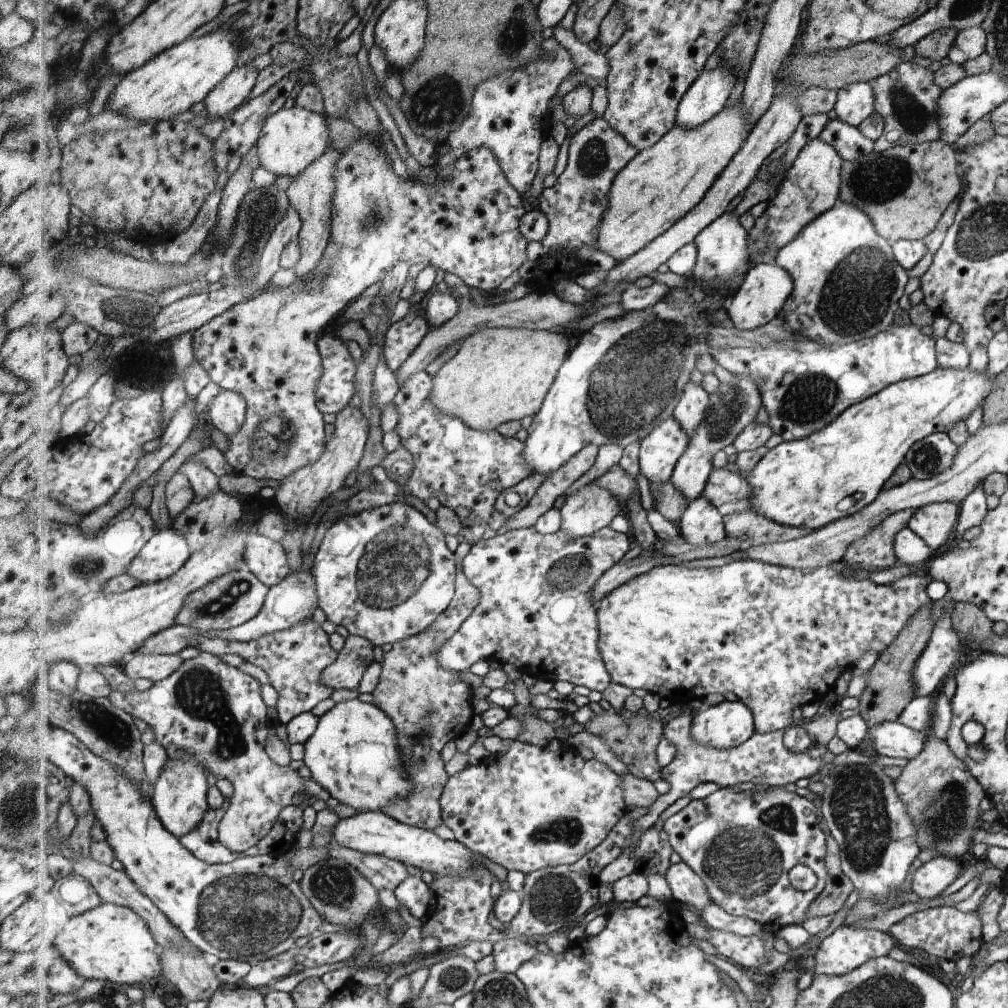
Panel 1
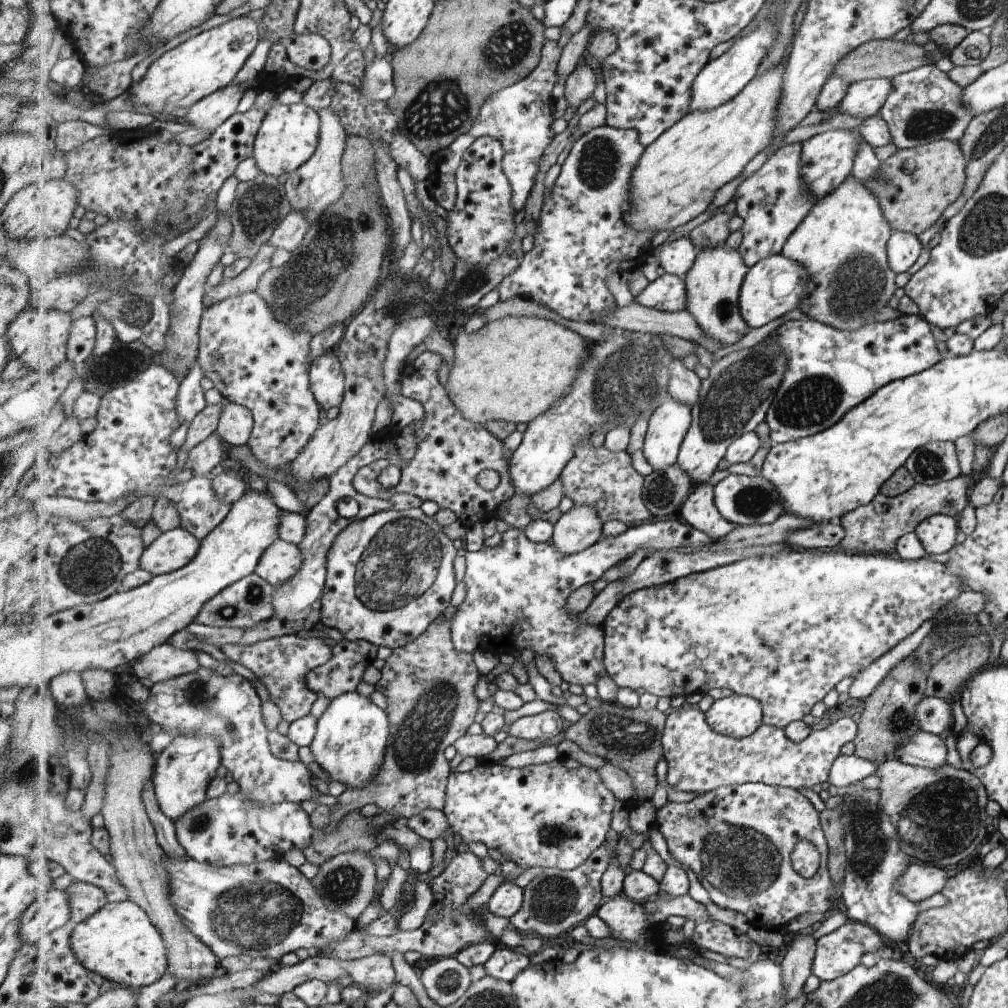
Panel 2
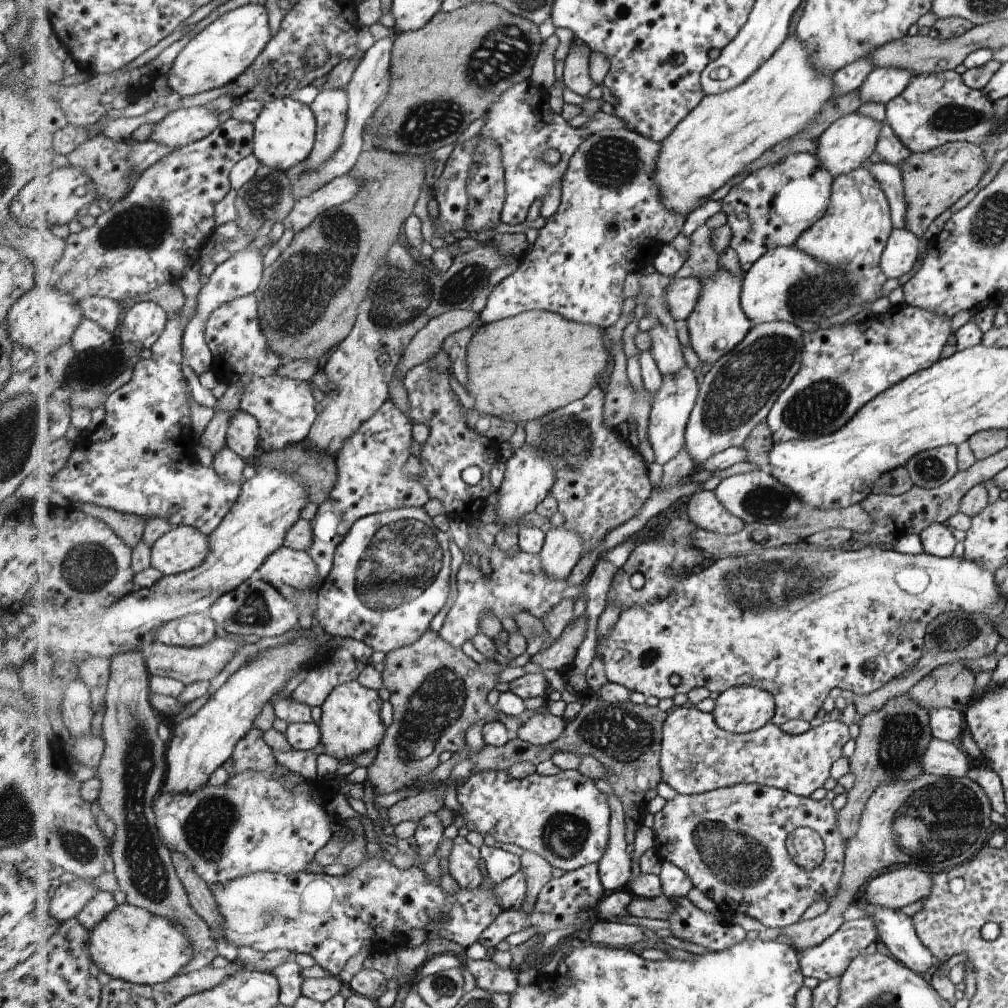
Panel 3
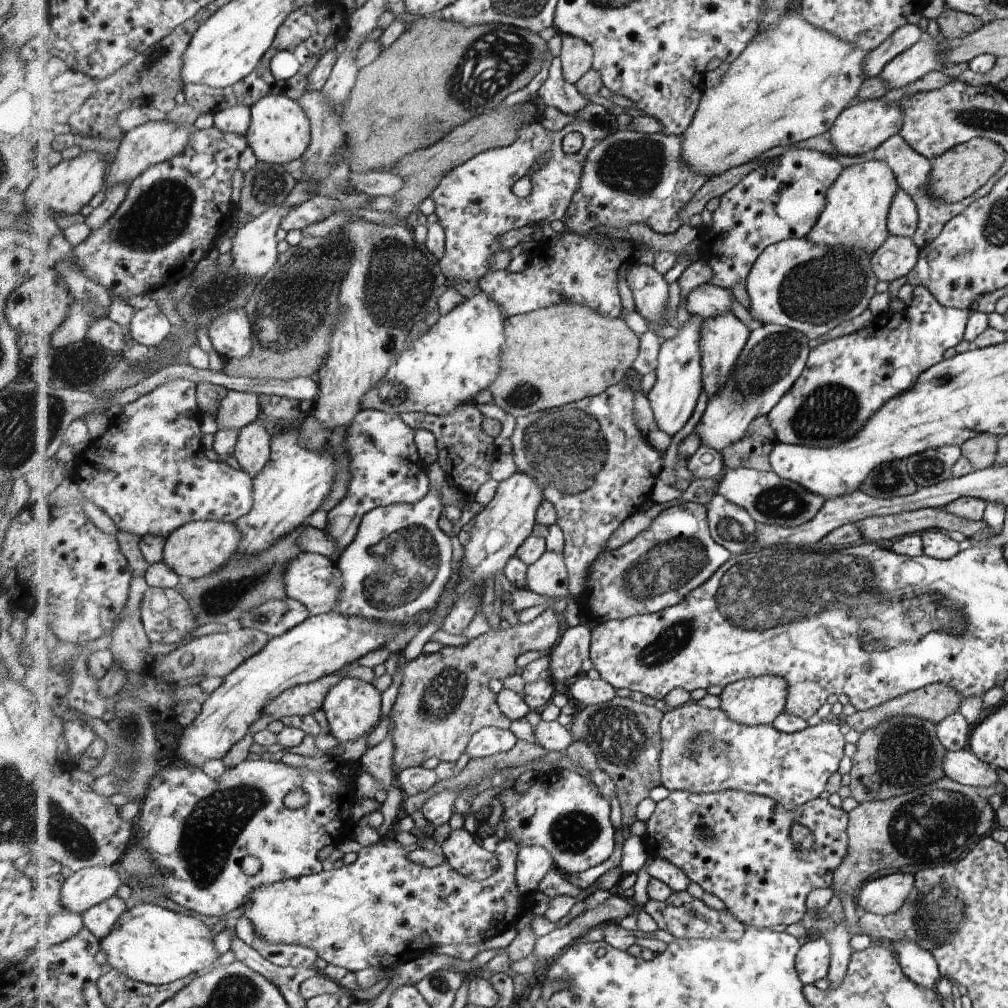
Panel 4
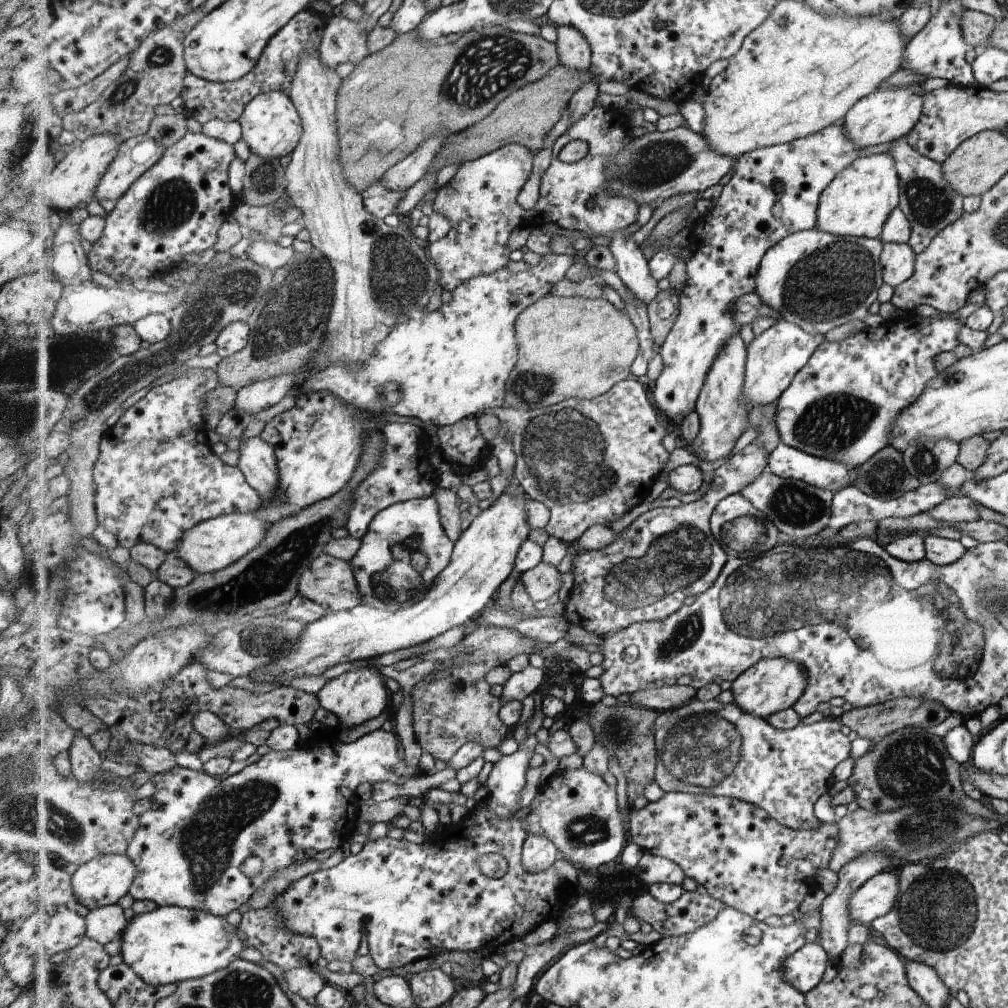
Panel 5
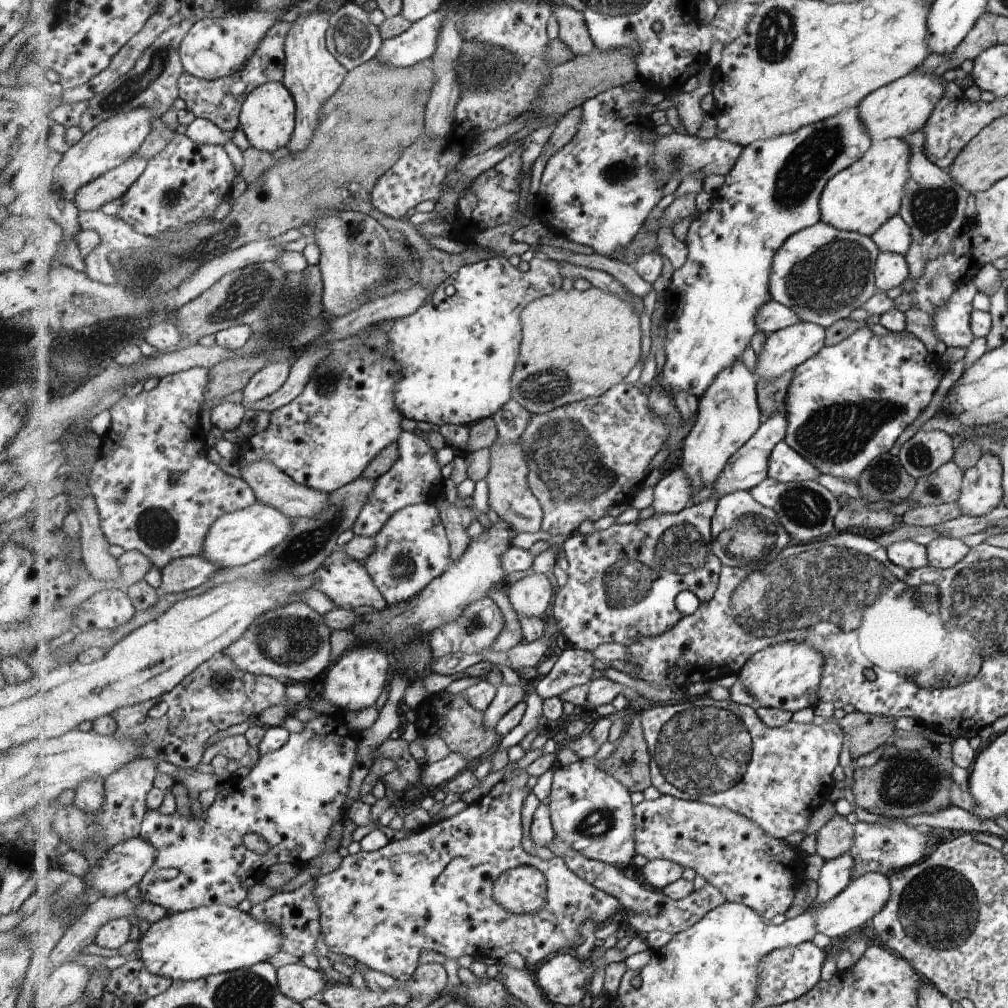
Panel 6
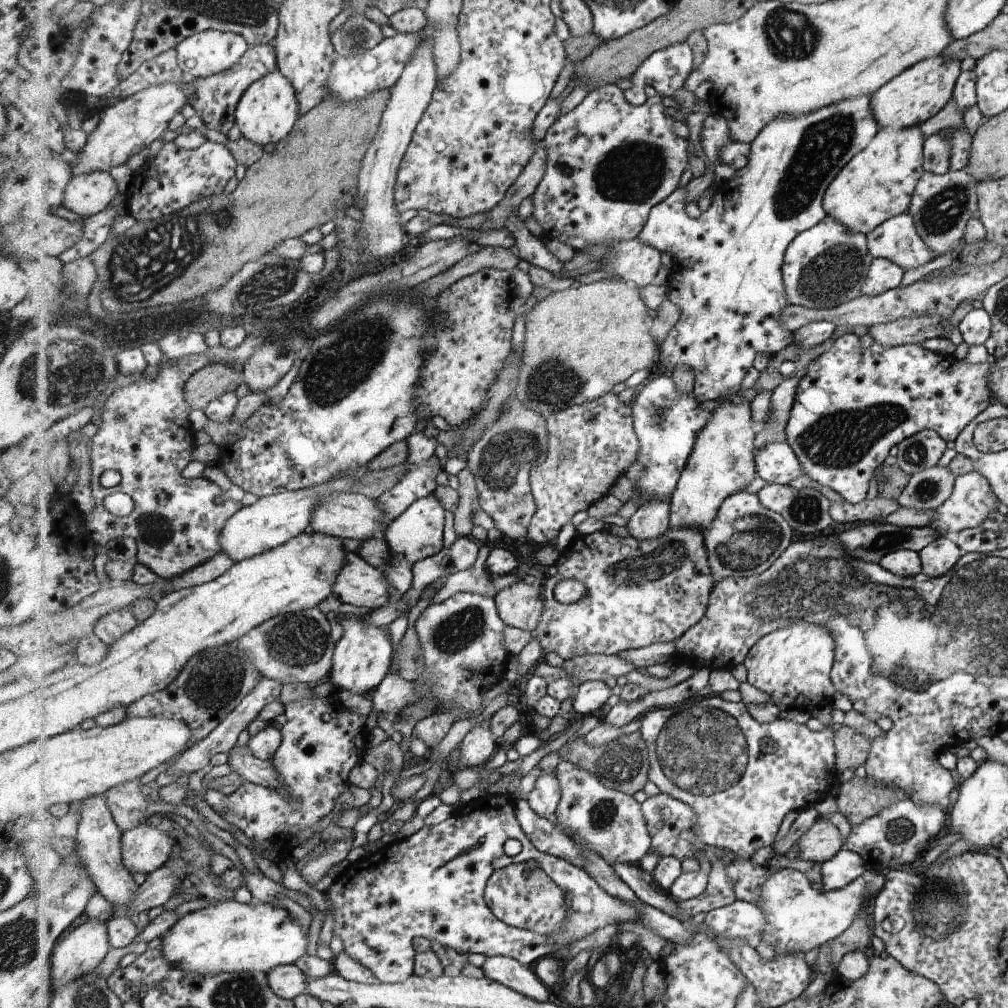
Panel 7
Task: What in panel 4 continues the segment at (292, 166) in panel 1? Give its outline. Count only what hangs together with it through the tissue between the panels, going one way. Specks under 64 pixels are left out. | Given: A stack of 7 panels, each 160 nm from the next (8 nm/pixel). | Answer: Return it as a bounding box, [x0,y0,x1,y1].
[246,93,312,165]

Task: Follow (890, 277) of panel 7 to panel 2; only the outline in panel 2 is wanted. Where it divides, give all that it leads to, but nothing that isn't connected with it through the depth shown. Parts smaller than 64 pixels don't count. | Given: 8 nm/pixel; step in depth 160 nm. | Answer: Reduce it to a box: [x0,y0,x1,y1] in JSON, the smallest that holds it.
[887,232,921,273]

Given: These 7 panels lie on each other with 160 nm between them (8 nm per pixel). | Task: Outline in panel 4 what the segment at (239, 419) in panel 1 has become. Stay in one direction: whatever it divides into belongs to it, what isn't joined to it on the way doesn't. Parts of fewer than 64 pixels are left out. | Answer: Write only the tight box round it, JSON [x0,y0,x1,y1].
[234,422,273,478]

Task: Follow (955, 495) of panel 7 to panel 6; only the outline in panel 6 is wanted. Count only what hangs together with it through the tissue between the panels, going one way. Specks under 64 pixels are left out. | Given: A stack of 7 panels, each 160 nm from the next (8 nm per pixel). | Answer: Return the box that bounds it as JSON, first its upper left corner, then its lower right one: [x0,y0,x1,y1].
[957,454,1003,516]

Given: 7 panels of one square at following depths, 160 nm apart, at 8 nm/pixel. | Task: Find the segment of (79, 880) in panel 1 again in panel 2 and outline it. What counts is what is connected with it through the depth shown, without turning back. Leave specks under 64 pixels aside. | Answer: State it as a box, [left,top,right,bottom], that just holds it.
[63,879,109,925]

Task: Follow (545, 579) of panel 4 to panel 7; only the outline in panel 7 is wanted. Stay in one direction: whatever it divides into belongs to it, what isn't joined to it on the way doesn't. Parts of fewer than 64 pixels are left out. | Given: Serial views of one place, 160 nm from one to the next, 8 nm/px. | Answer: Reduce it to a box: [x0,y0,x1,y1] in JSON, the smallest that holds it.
[495,582,543,632]

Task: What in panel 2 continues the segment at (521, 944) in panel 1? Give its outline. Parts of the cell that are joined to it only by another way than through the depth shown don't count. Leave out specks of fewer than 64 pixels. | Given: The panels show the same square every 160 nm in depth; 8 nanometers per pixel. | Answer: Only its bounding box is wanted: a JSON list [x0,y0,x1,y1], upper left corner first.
[484,944,531,983]

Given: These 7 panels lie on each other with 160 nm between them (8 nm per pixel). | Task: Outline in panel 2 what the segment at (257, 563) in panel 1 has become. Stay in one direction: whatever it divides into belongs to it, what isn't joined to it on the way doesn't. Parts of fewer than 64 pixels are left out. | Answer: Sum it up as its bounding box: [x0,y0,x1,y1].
[256,538,303,588]

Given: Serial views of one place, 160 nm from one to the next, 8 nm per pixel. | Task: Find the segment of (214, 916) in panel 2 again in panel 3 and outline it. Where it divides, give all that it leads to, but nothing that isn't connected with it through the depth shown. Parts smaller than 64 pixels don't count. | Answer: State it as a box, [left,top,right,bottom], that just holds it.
[214,844,521,976]

